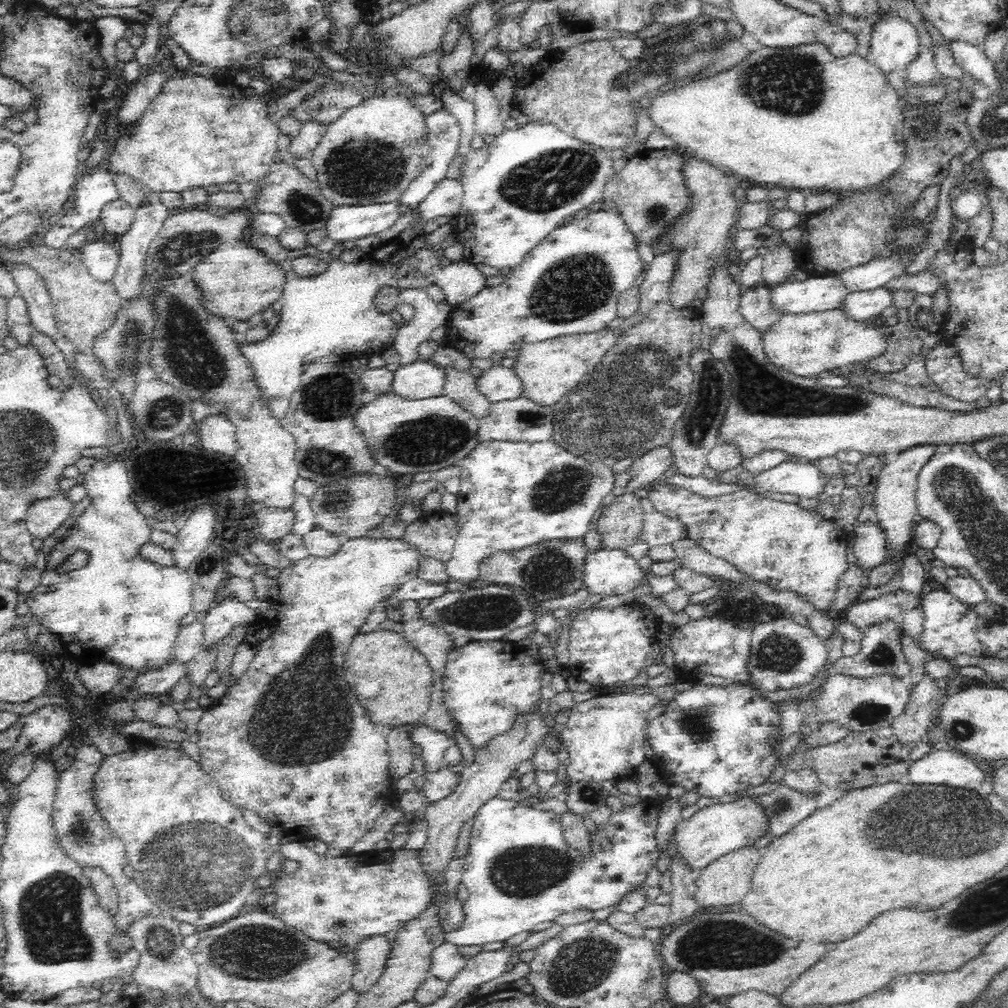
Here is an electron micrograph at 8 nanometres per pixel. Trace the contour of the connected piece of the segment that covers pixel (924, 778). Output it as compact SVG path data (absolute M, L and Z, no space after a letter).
M949 745L934 746L926 756L913 761L905 777L905 782L908 780L908 782L916 785L944 785L979 792L984 782L987 781L986 772L982 768L978 768L974 762L976 762L976 759L951 749Z

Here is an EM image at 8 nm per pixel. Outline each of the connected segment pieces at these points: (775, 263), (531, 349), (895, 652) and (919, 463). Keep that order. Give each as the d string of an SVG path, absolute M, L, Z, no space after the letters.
M785 244L776 245L770 252L763 256L761 282L769 288L781 282L788 281L796 270L794 251Z
M606 327L595 334L522 345L511 369L522 386L521 398L528 399L534 405L552 408L562 396L569 394L596 366L599 366L611 346L617 342L617 338L616 331Z
M884 619L860 629L859 643L862 648L854 656L841 656L831 667L831 674L854 675L868 678L871 675L897 674L907 679L911 672L910 663L902 652L902 622Z
M917 446L906 452L902 452L890 459L889 464L881 471L880 479L876 488L876 496L874 496L874 508L878 525L884 529L886 537L888 537L888 558L886 560L899 560L899 554L904 546L912 541L912 523L914 523L914 515L917 510L915 507L916 485L919 471L922 466L930 460L931 454L936 446Z

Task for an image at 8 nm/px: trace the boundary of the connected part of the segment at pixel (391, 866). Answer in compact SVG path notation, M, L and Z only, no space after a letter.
M286 844L284 846L284 850L279 850L279 855L283 860L287 860L288 858L296 858L300 866L298 866L297 870L294 872L284 872L277 873L274 875L273 882L273 896L271 896L269 900L269 910L276 915L276 918L279 918L292 928L298 929L300 933L303 934L304 937L311 938L315 942L320 942L326 944L328 947L334 949L336 953L343 954L346 948L350 948L350 950L355 951L359 945L363 941L369 940L369 938L374 938L374 936L385 936L388 934L388 931L394 930L396 932L405 922L408 922L411 918L417 917L425 908L427 904L431 903L431 900L434 897L438 897L438 899L443 899L443 896L446 896L446 892L444 890L444 886L440 886L438 889L434 889L431 886L430 882L427 881L426 875L423 874L422 867L420 867L420 862L418 861L418 851L406 851L406 850L396 850L392 851L389 848L385 851L373 851L370 854L349 854L349 855L341 855L334 856L334 858L323 858L323 856L319 856L316 852L312 852L310 848L306 848L305 846L300 846L301 844Z

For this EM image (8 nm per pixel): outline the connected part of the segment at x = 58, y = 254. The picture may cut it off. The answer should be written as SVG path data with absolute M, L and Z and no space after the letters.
M46 244L42 246L42 252L44 250L46 258L34 262L33 266L44 277L55 326L62 338L76 346L76 350L87 351L96 334L113 326L122 298L118 295L113 279L100 281L94 278L74 250L46 248Z

